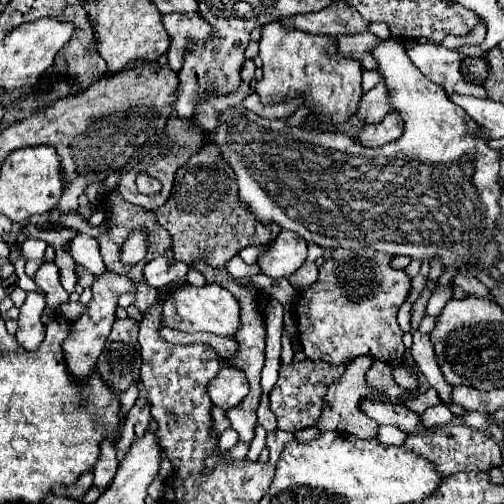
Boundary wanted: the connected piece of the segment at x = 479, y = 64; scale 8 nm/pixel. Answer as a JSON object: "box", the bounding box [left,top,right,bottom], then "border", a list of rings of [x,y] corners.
{"box":[461,57,489,83],"border":[[[465,57],[463,59],[463,63],[461,63],[461,71],[469,71],[471,75],[475,75],[481,83],[487,79],[487,71],[489,71],[489,67],[487,67],[487,63],[483,61],[483,59],[469,59],[469,57]]]}

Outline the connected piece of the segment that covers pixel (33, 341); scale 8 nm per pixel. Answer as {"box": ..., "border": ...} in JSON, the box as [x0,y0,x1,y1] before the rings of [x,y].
{"box":[15,291,45,351],"border":[[[29,291],[25,303],[21,305],[21,315],[17,319],[19,331],[15,333],[21,347],[33,351],[45,337],[45,327],[41,325],[41,311],[45,307],[45,295],[39,291]]]}

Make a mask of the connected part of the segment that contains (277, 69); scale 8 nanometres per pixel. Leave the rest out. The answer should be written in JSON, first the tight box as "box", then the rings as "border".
{"box":[255,21,363,123],"border":[[[271,21],[261,31],[259,57],[263,59],[263,79],[255,85],[263,103],[277,103],[295,93],[303,93],[311,101],[311,111],[325,121],[345,123],[363,95],[361,63],[335,53],[335,37],[299,33],[299,29],[283,29],[279,21]]]}

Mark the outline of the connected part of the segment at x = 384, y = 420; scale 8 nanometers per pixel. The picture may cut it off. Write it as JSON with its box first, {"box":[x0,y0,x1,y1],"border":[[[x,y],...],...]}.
{"box":[361,399,437,435],"border":[[[363,399],[361,405],[365,415],[369,415],[371,419],[375,419],[379,425],[393,425],[401,431],[405,431],[407,435],[427,435],[431,433],[431,429],[437,427],[423,427],[419,421],[419,415],[411,409],[407,409],[405,405],[393,405],[393,403],[375,403],[371,399]]]}

